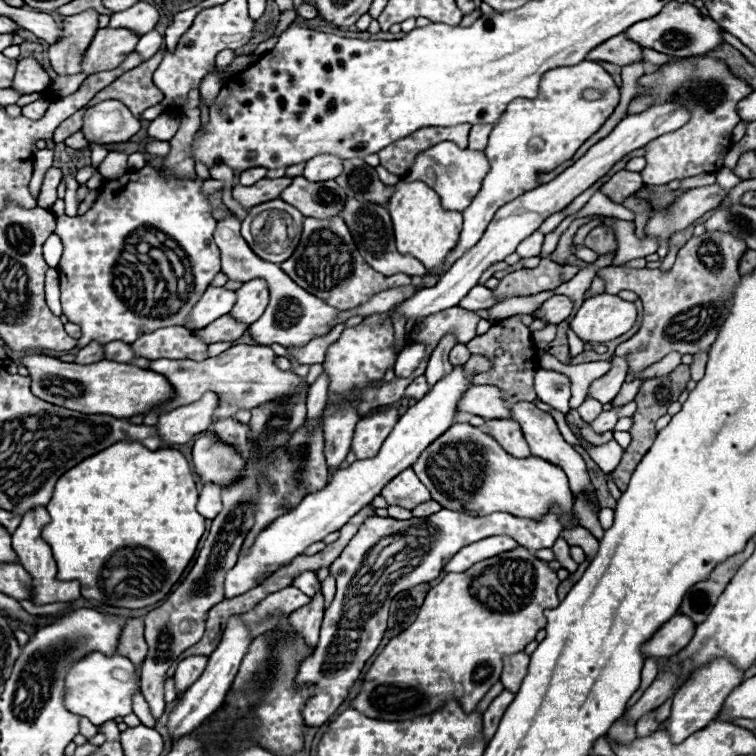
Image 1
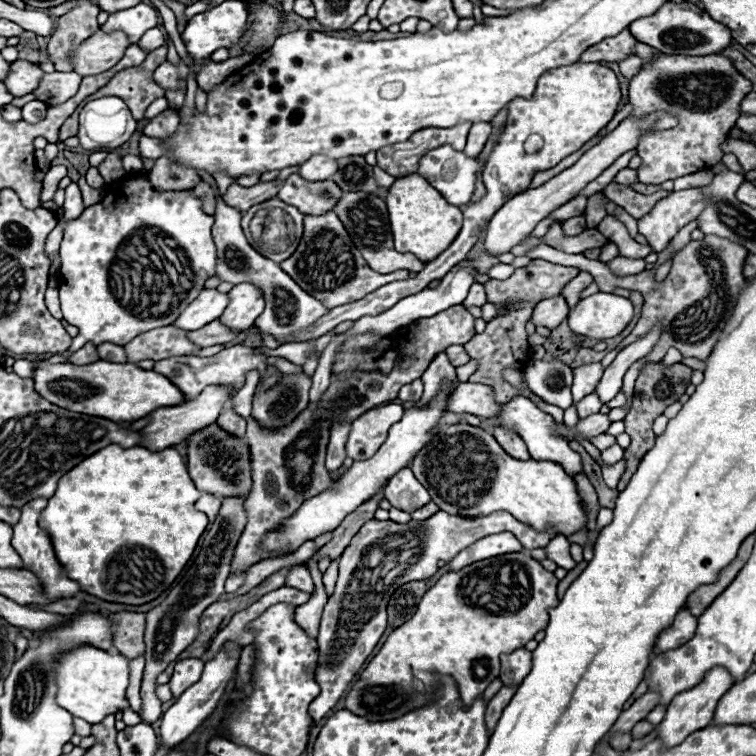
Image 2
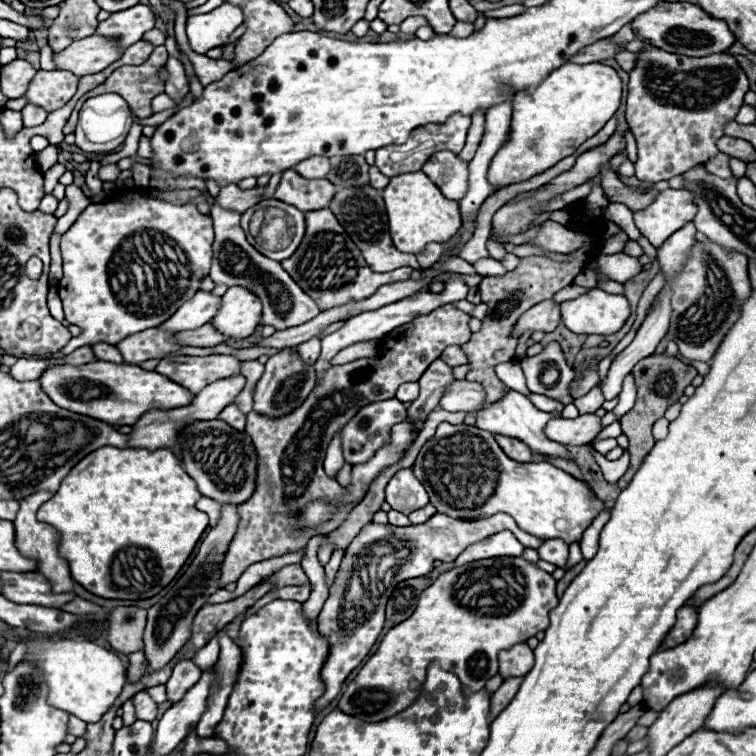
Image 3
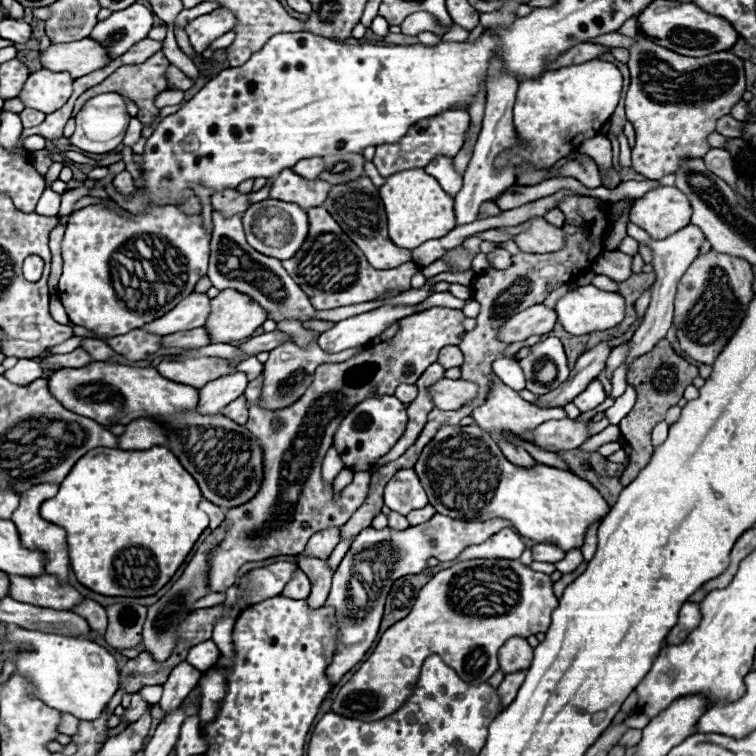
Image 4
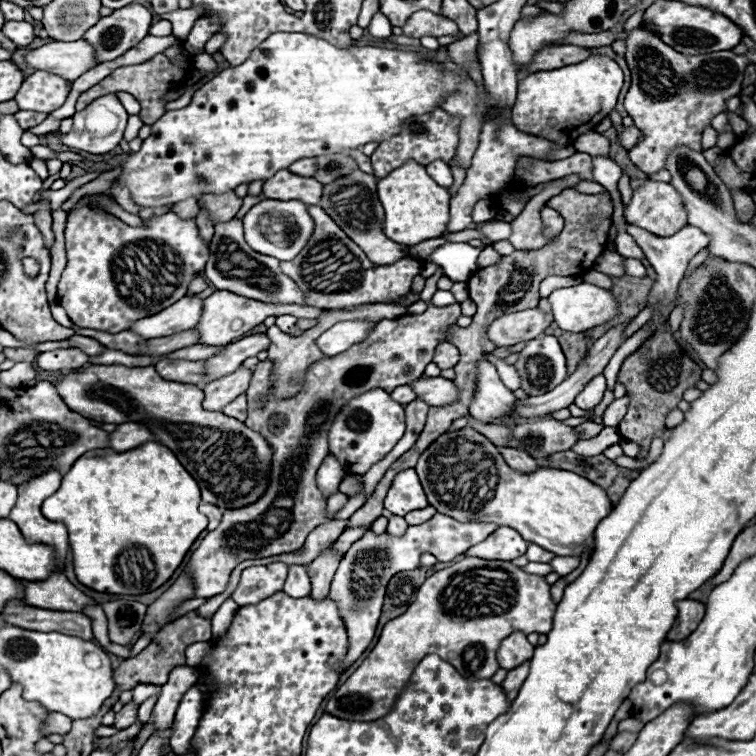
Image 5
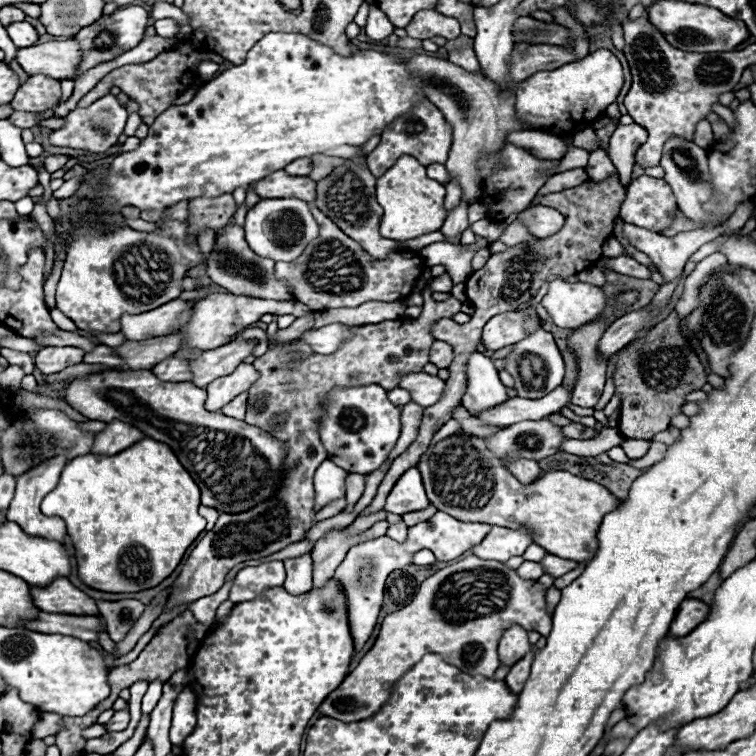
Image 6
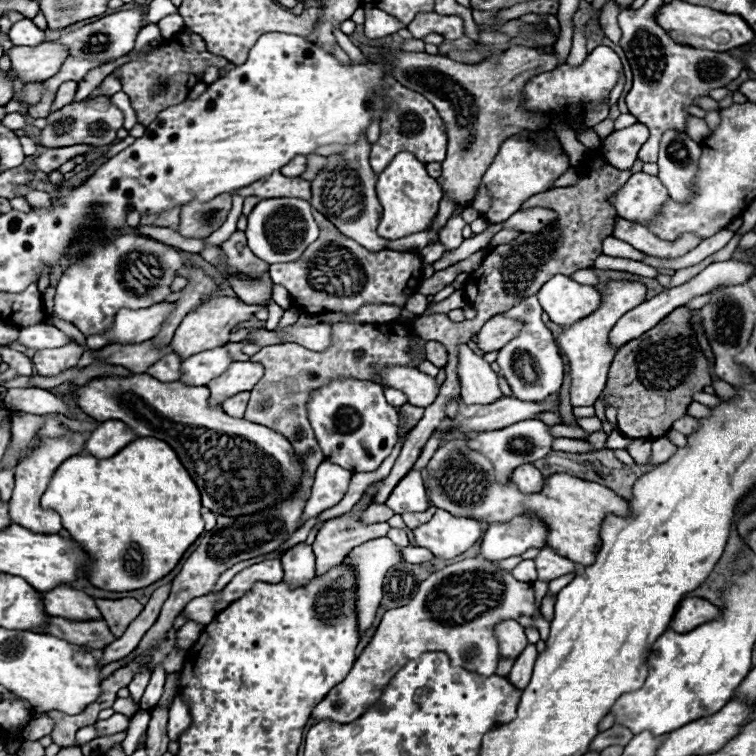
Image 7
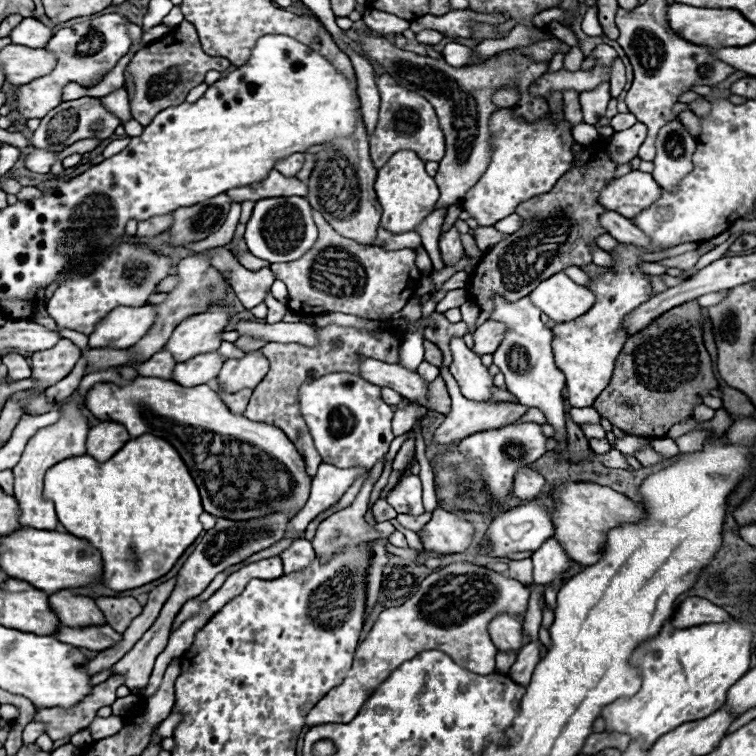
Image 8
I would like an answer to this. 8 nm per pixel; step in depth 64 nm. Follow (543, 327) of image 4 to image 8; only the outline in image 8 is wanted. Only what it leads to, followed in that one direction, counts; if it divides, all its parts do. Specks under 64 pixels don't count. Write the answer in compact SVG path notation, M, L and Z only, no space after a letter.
M484 322L480 324L476 330L474 330L474 352L476 354L492 354L498 344L502 342L504 338L504 332L506 332L506 326L500 324L500 322Z

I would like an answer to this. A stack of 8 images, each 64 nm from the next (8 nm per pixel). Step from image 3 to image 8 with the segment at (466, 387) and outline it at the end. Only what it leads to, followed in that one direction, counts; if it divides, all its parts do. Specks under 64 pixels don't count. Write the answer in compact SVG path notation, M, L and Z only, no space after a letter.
M364 358L360 360L360 376L364 376L372 384L396 388L396 392L400 392L410 402L418 400L420 404L426 404L428 400L428 382L424 382L418 372L410 372L400 364L386 364L380 360Z

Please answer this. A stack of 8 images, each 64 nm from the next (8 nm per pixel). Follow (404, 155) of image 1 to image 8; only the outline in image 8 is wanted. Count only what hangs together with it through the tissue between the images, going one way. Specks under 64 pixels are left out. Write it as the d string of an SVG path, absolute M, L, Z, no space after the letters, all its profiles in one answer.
M382 74L376 78L376 86L380 92L380 114L376 130L370 136L370 154L376 168L384 166L388 156L392 156L398 150L414 150L424 162L434 160L440 162L444 156L444 134L438 126L438 118L434 108L424 100L424 96L410 92L394 82L392 76Z

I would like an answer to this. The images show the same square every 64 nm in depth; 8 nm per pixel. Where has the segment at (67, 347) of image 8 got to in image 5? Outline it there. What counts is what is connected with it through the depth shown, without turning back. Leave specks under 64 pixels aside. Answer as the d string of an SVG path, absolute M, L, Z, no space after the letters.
M62 348L62 350L52 350L52 352L40 352L36 356L36 364L48 372L82 368L86 362L88 362L88 356L78 348Z

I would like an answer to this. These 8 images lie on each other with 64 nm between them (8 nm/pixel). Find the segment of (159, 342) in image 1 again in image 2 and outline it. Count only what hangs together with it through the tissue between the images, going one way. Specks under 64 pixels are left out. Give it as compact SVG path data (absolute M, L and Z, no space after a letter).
M162 326L138 334L124 344L128 362L138 364L140 360L162 360L170 356L192 356L200 346L186 338L186 330L174 326Z

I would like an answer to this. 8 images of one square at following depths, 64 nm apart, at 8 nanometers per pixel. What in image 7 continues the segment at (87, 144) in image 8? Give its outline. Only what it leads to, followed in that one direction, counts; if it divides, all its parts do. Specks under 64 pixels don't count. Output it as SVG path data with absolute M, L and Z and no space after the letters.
M86 144L76 146L76 148L58 148L56 152L54 152L54 150L46 150L46 152L42 152L42 154L36 156L34 166L36 166L40 172L50 174L52 170L60 168L66 160L70 160L70 158L74 158L74 156L80 156L80 154L86 154L86 152L90 152L90 150L92 150L92 146L86 146Z

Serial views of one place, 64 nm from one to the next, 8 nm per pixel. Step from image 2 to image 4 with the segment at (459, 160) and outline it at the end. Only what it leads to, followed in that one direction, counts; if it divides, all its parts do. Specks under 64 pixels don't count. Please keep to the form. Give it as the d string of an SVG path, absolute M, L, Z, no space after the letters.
M438 156L434 158L426 168L424 168L430 176L434 176L438 180L438 184L450 194L456 196L456 192L462 188L462 176L456 174L454 166L452 166L452 158L448 156Z

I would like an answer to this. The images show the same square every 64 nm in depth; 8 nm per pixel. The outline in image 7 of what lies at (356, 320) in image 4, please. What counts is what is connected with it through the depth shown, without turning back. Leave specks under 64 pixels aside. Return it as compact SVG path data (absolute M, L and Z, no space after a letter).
M316 324L316 326L278 326L272 330L280 334L282 342L296 342L308 350L322 352L330 346L330 324Z

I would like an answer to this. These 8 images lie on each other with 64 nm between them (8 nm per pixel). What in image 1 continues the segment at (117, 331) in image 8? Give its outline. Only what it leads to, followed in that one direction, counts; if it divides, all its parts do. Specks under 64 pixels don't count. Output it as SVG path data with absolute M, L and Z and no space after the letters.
M210 286L210 288L202 294L202 298L194 304L194 308L190 310L188 320L186 320L184 326L190 328L190 330L200 330L200 328L208 326L210 322L218 320L220 316L228 314L234 304L236 304L236 294L234 294L234 290Z

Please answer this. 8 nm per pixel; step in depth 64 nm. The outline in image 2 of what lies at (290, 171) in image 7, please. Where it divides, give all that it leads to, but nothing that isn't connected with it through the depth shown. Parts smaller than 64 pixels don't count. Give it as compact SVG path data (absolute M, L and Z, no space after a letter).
M316 154L316 156L312 156L310 160L306 160L304 164L298 166L298 174L304 180L310 180L310 182L328 180L334 172L336 172L336 160L322 156L322 154Z

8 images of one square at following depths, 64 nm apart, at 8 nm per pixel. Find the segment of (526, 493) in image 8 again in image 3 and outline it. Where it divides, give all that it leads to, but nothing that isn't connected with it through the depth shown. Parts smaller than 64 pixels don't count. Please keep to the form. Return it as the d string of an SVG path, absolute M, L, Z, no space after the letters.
M496 434L496 442L500 444L500 448L504 450L504 454L516 462L532 462L532 452L530 448L516 440L516 438L508 438L508 436L502 436L502 434Z

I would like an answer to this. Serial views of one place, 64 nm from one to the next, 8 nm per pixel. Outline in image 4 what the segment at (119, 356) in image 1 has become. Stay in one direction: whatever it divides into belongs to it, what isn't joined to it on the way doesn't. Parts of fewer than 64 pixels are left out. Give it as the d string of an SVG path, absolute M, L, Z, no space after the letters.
M84 338L80 342L80 348L84 348L92 356L92 360L96 360L96 362L102 362L102 360L116 354L108 344L104 344L102 340L94 340L94 338Z

